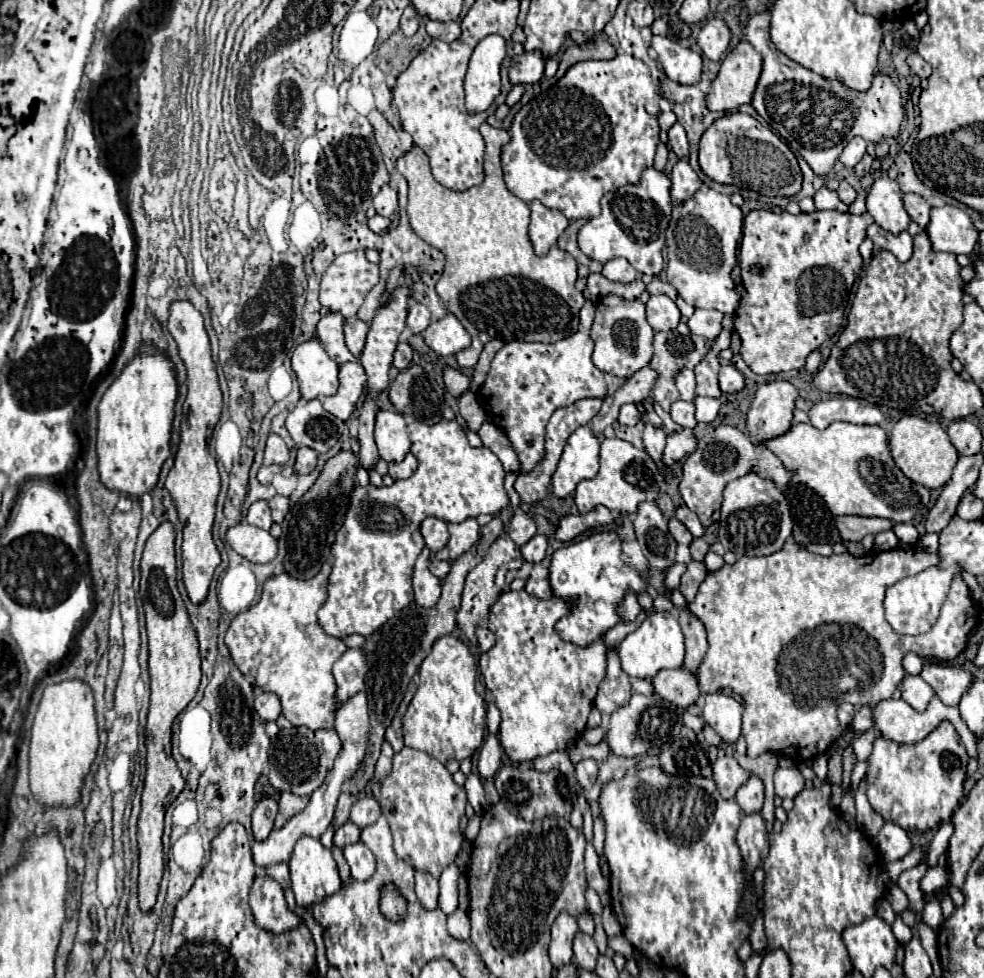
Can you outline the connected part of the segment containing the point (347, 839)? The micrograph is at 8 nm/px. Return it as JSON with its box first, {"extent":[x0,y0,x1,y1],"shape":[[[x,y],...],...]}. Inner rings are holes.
{"extent":[334,821,360,847],"shape":[[[346,821],[334,835],[334,843],[338,847],[346,847],[350,843],[358,843],[360,841],[360,827],[356,827],[352,821]]]}

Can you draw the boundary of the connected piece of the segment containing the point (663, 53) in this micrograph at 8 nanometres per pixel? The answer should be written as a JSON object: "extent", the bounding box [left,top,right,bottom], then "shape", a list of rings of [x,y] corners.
{"extent":[652,35,702,85],"shape":[[[656,35],[652,39],[652,49],[658,53],[658,61],[664,67],[668,79],[680,85],[694,85],[702,77],[702,55],[680,47],[668,37]]]}

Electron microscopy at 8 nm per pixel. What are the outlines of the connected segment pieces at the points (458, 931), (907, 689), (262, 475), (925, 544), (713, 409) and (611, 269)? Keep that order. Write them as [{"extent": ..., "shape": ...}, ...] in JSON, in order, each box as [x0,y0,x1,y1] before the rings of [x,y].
[{"extent":[448,909,470,941],"shape":[[[456,909],[452,915],[448,915],[448,933],[458,941],[466,941],[470,937],[470,919],[466,917],[464,909]]]},{"extent":[900,675,934,711],"shape":[[[906,675],[902,679],[900,689],[902,689],[902,699],[916,711],[924,711],[930,699],[934,697],[932,687],[920,675]]]},{"extent":[258,465,282,485],"shape":[[[280,465],[260,467],[260,471],[258,471],[258,481],[260,481],[262,485],[270,485],[272,479],[274,479],[274,475],[278,475],[278,473],[282,473],[282,467],[280,467]]]},{"extent":[916,533,939,553],"shape":[[[937,533],[925,534],[916,544],[916,547],[920,547],[920,549],[924,549],[924,551],[928,553],[937,553],[939,547],[939,534]]]},{"extent":[694,397,722,423],"shape":[[[698,397],[694,405],[696,405],[696,419],[702,423],[712,423],[720,413],[722,403],[712,397]]]},{"extent":[602,259,638,283],"shape":[[[612,259],[604,265],[602,275],[614,283],[632,283],[638,273],[632,269],[632,265],[626,259]]]}]

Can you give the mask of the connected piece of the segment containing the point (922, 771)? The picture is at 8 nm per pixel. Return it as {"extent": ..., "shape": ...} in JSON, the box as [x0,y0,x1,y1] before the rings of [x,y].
{"extent":[866,721,968,833],"shape":[[[950,721],[940,723],[938,729],[934,729],[926,739],[914,745],[900,745],[896,741],[878,737],[874,741],[874,749],[868,757],[868,771],[866,771],[866,797],[872,805],[872,809],[884,819],[900,825],[908,833],[926,833],[942,823],[952,823],[954,811],[964,799],[964,779],[966,779],[966,767],[968,767],[968,753],[962,745],[954,725]]]}

